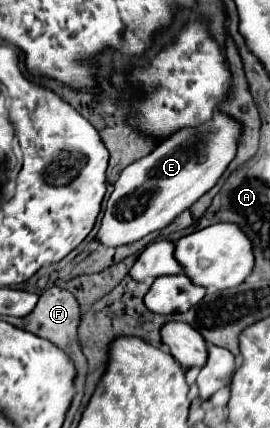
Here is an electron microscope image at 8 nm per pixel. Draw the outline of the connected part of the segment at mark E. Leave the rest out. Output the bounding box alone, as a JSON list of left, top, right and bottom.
[96,109,242,247]

